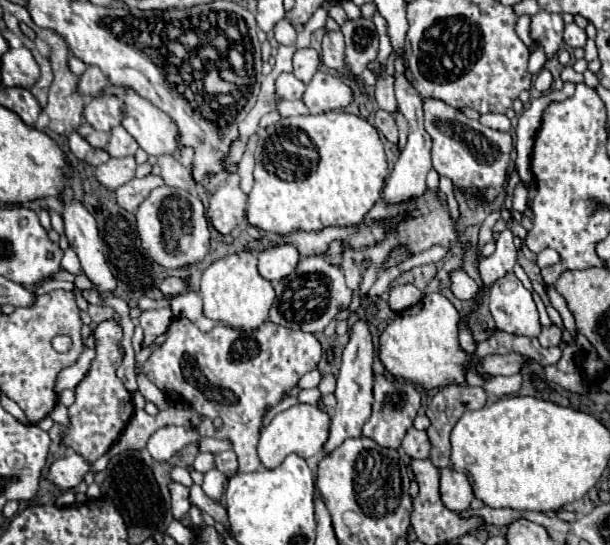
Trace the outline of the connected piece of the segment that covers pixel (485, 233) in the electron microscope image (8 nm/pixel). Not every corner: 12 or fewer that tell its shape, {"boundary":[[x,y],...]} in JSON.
{"boundary":[[500,211],[492,212],[479,232],[478,253],[493,239],[492,229],[500,219]]}

